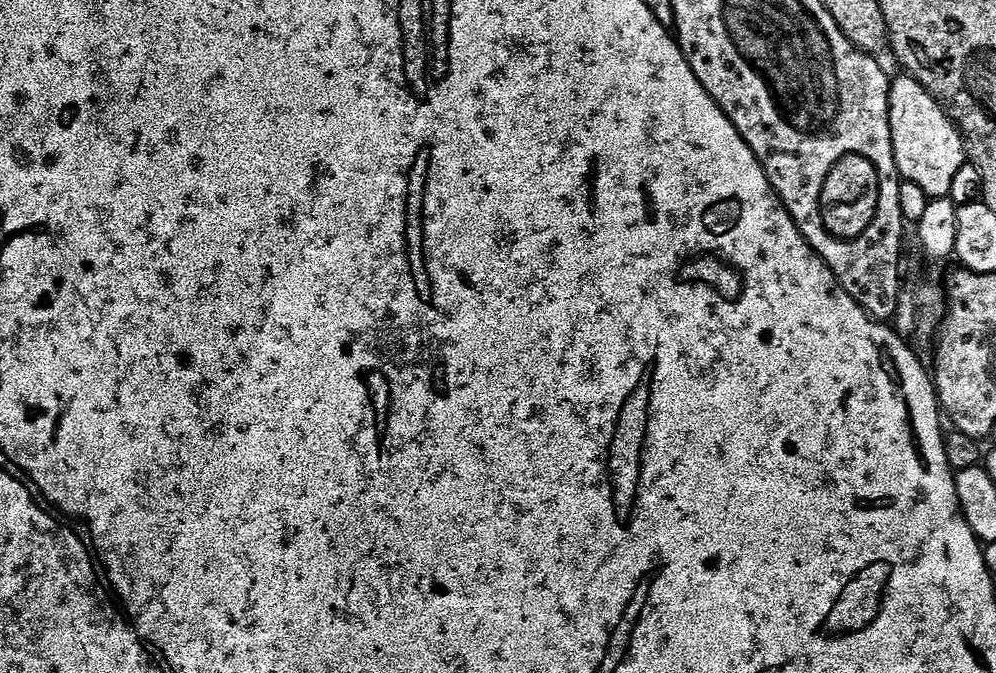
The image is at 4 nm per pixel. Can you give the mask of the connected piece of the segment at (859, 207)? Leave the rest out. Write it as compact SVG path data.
M848 154L834 166L828 166L816 200L816 214L828 230L842 236L854 236L870 222L872 214L880 212L882 184L878 184L876 168L878 164L874 164L872 158L860 158L854 154Z

